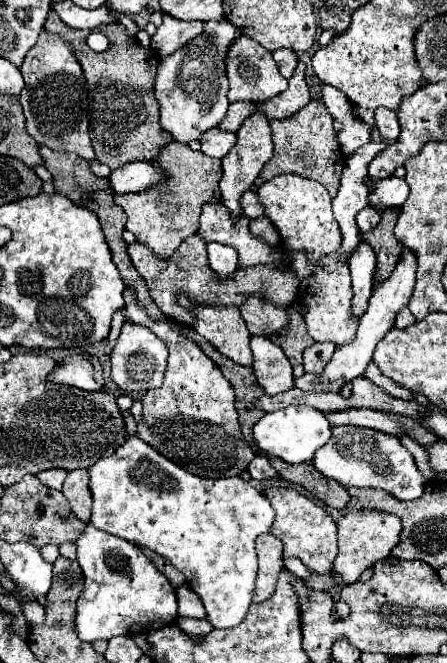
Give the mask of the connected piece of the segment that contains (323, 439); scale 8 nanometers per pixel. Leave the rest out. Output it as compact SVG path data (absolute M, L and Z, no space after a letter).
M290 405L280 411L266 413L252 429L254 443L260 451L264 451L270 457L280 457L286 463L304 463L310 461L322 445L330 441L330 423L326 415L318 409L312 409L308 405Z

